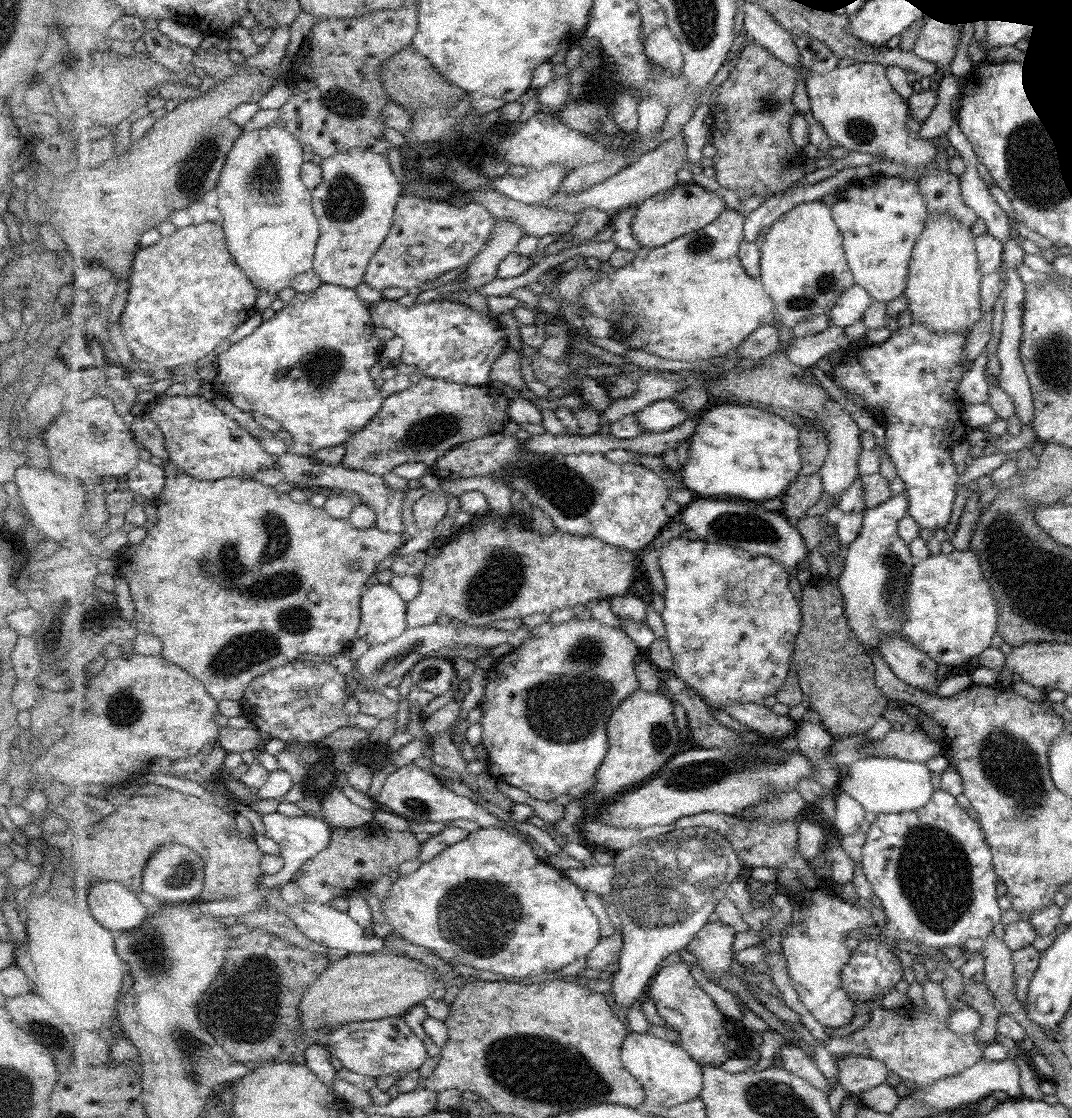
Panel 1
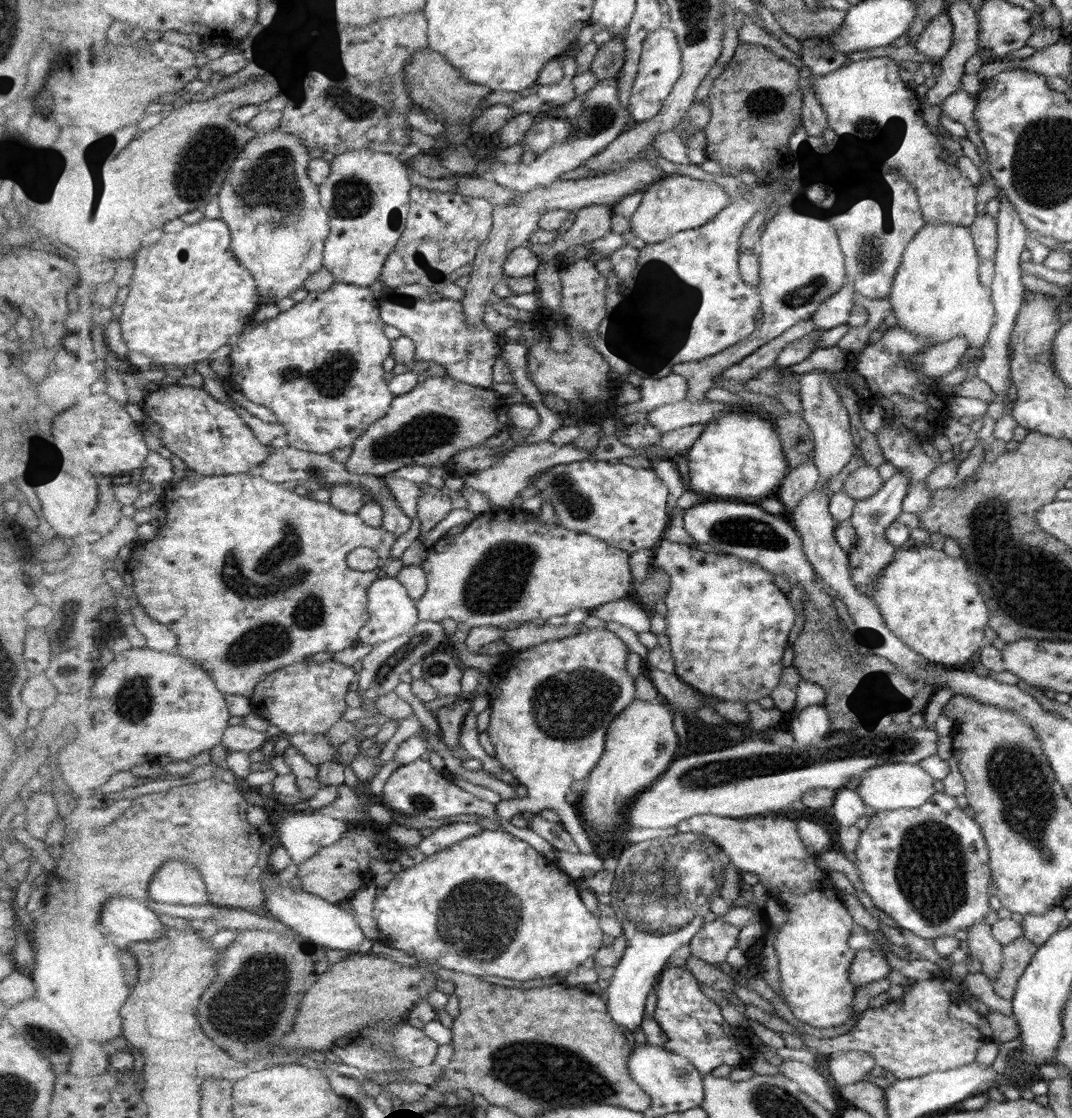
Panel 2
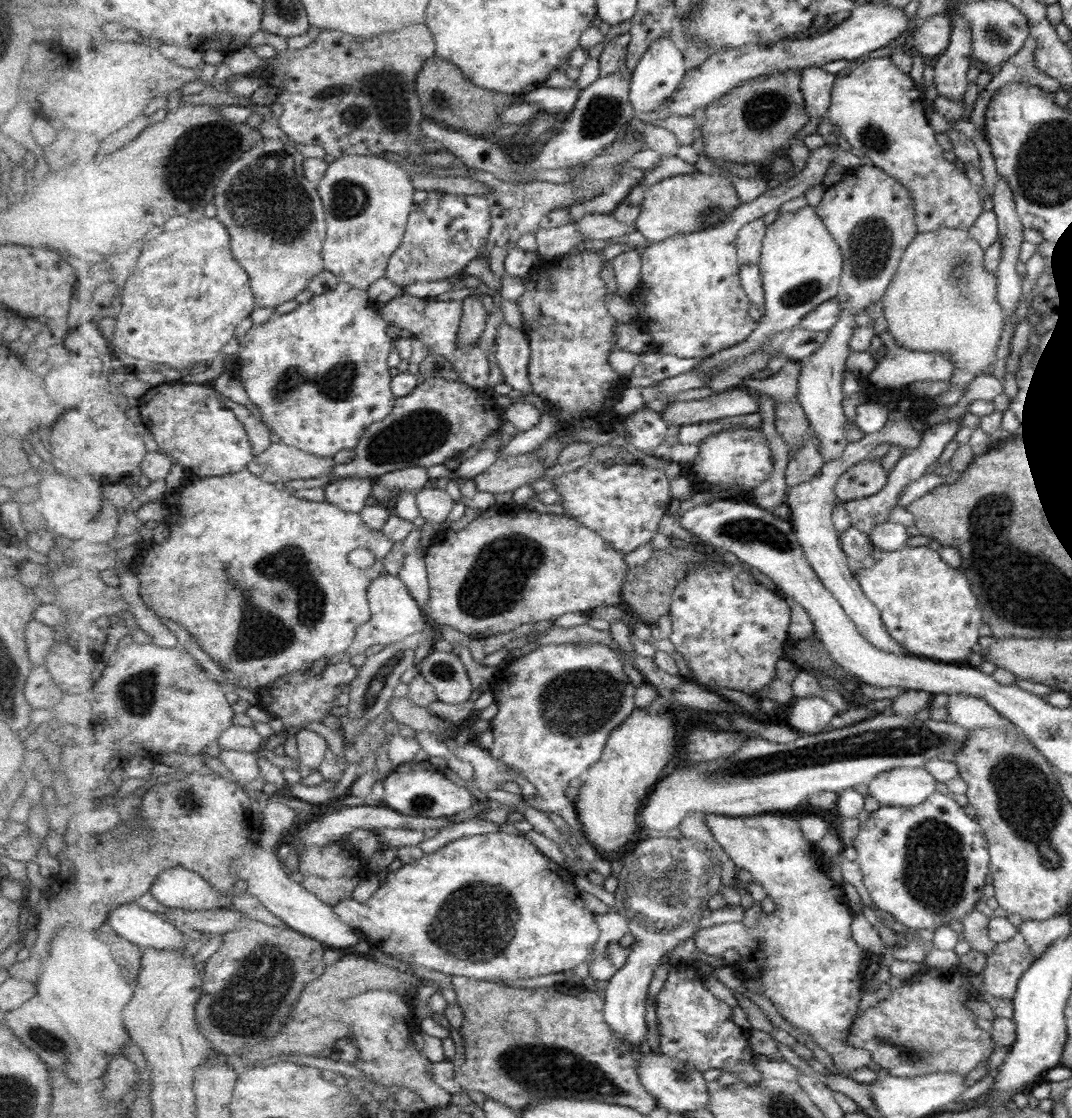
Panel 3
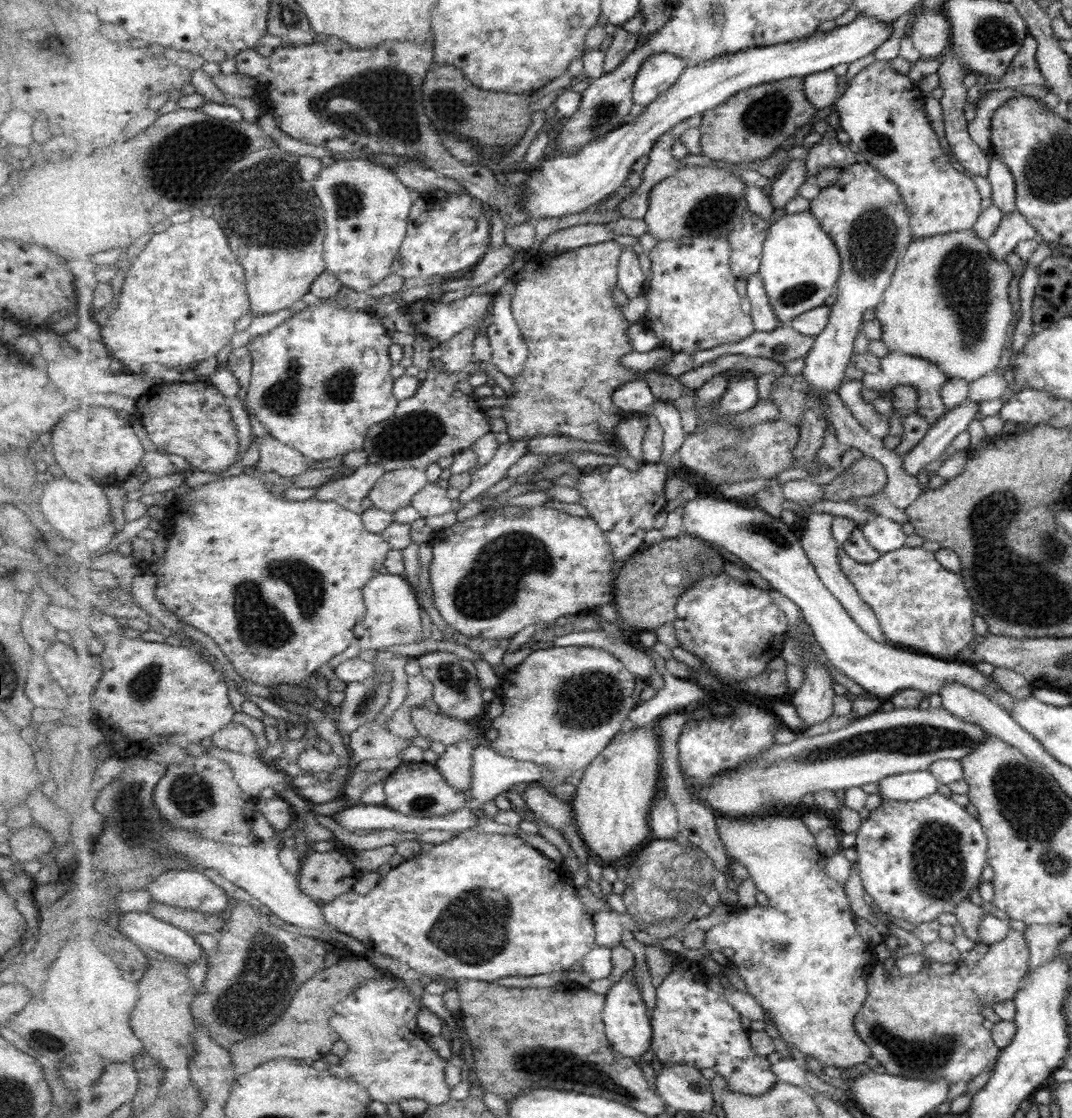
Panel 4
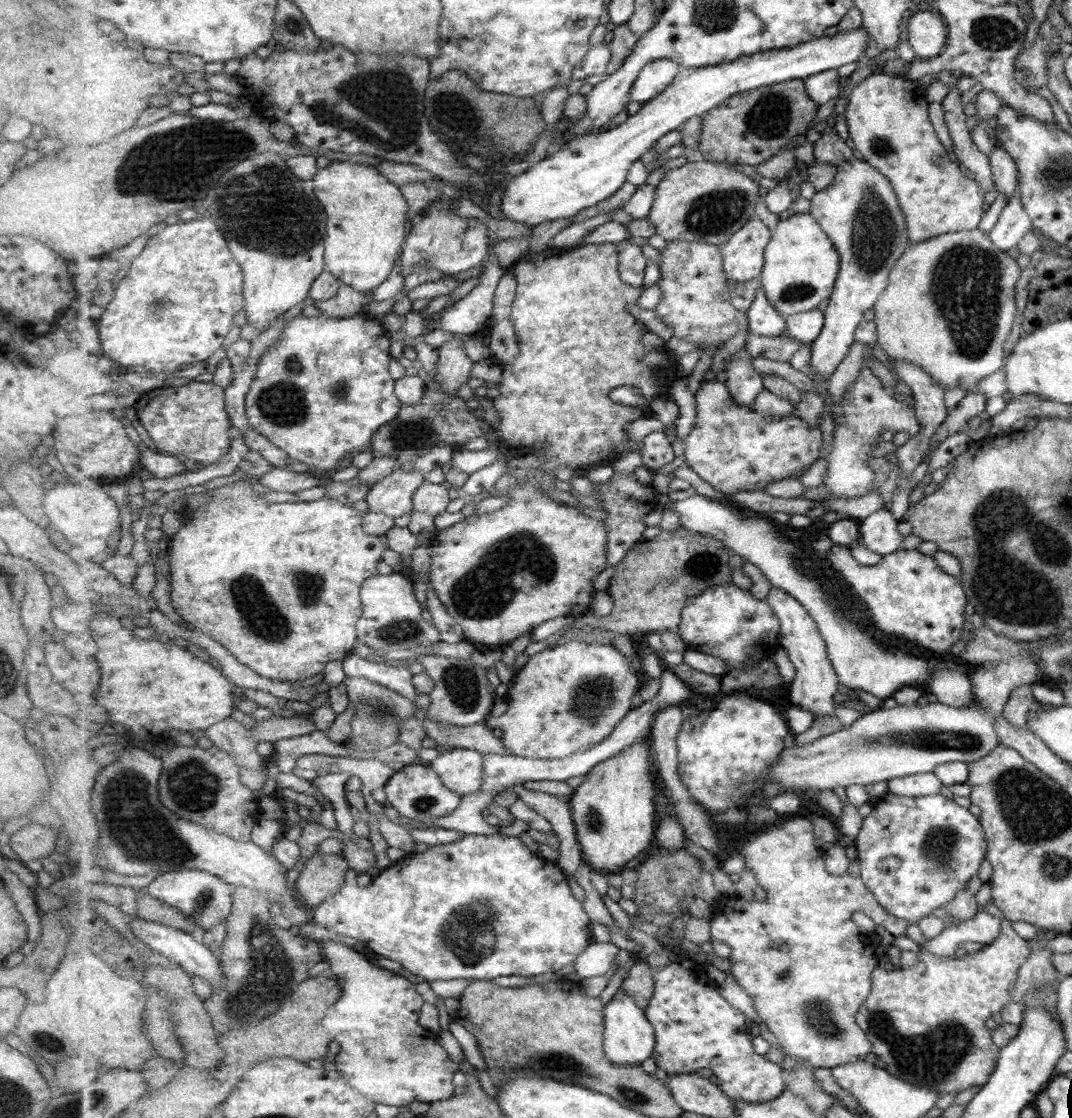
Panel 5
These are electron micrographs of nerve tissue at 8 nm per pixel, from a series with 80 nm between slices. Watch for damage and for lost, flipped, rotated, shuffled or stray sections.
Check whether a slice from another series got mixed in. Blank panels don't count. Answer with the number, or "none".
none

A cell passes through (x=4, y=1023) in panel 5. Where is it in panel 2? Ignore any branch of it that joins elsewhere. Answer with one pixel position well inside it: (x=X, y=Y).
(x=17, y=986)

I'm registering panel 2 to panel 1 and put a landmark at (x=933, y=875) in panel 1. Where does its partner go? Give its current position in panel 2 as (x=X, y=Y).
(x=930, y=874)

